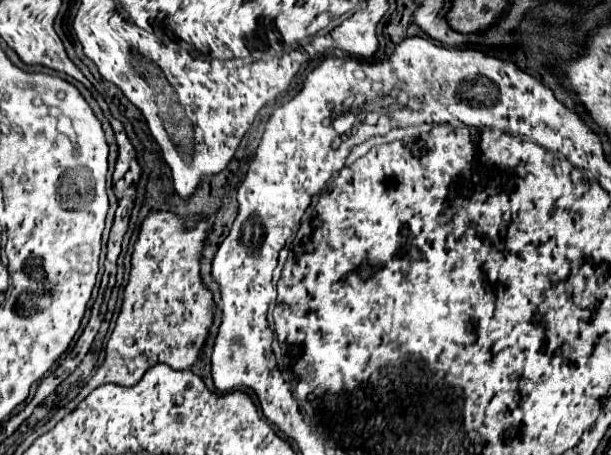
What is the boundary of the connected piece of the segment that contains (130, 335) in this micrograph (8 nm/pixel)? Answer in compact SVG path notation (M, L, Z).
M151 211L139 229L131 255L131 275L125 287L121 313L107 343L105 361L91 381L81 389L75 405L95 387L115 383L131 387L139 383L145 369L157 363L169 363L173 369L191 369L197 361L215 317L211 289L201 281L199 257L211 235L213 223L201 219L195 227L185 227L185 215L171 211Z

